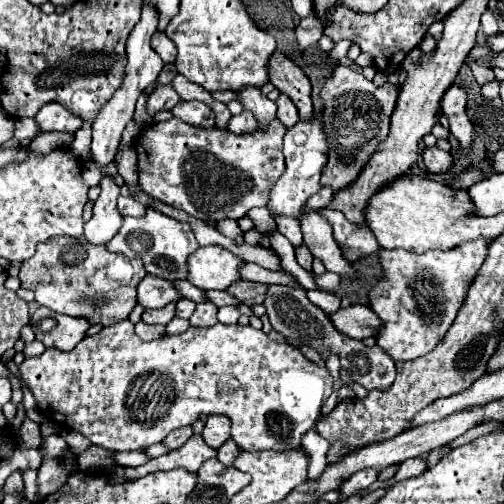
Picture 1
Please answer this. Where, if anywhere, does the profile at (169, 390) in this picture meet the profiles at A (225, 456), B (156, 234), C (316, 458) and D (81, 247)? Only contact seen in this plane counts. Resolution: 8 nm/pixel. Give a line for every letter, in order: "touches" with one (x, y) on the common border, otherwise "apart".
A: touches (235, 443)
B: apart
C: touches (303, 436)
D: touches (116, 322)

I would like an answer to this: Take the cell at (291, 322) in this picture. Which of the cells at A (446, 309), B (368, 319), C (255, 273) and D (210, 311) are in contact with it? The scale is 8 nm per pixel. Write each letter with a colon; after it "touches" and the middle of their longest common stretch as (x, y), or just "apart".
A: touches (386, 352)
B: touches (341, 331)
C: touches (282, 283)
D: apart

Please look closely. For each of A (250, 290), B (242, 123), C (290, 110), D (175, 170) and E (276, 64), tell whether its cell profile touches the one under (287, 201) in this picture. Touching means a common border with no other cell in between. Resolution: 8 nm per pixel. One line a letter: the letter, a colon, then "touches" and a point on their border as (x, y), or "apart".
A: apart
B: apart
C: touches (293, 126)
D: touches (282, 170)
E: touches (309, 119)

